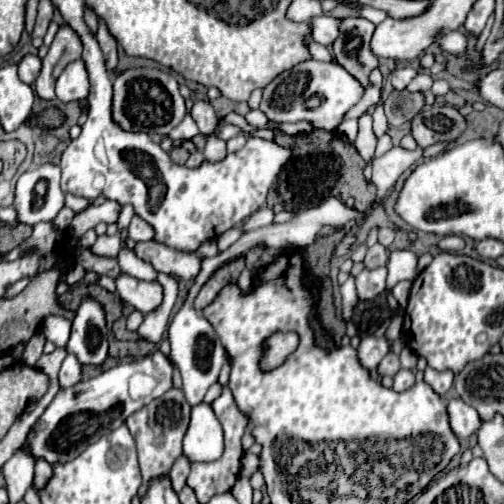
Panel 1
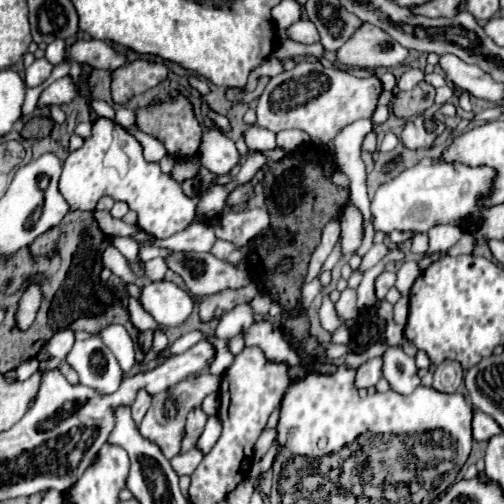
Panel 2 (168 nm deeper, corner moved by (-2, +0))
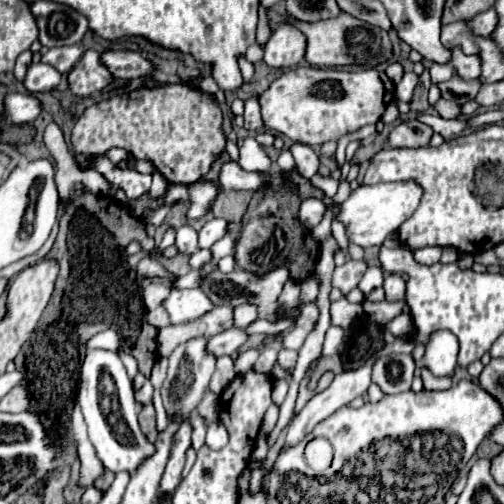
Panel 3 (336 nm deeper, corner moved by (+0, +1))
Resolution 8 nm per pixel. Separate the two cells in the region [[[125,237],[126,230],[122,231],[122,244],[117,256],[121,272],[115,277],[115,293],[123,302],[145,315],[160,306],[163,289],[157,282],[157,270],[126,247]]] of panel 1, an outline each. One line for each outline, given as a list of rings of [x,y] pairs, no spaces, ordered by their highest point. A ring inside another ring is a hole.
[[[126,230],[122,231],[122,244],[117,256],[120,270],[130,276],[138,277],[140,280],[146,280],[147,282],[157,281],[157,270],[150,263],[146,263],[144,260],[138,258],[133,250],[126,247],[125,237],[127,237]]]
[[[121,271],[118,277],[115,277],[115,282],[115,293],[118,297],[141,314],[152,312],[162,303],[163,289],[157,281],[147,282]]]

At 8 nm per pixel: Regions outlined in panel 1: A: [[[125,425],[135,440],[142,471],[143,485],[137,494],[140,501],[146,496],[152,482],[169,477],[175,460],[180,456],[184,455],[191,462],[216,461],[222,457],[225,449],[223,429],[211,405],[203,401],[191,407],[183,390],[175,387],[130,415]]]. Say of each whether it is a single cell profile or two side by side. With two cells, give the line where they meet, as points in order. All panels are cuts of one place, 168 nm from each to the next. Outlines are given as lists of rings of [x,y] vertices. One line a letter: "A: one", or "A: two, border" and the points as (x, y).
A: two, border (191, 407), (190, 418), (182, 439), (183, 454)

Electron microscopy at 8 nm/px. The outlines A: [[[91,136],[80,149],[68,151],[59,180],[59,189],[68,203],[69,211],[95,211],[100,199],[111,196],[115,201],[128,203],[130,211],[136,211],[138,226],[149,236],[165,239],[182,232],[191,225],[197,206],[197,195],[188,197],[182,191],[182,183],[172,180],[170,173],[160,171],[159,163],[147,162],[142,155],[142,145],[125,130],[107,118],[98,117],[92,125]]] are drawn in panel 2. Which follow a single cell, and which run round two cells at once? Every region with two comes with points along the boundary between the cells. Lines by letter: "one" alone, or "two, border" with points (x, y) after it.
A: one

